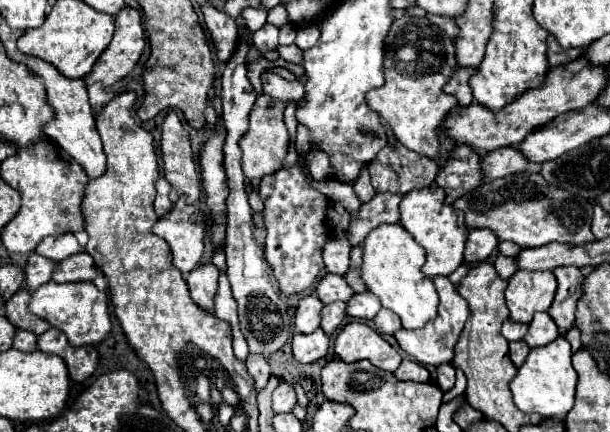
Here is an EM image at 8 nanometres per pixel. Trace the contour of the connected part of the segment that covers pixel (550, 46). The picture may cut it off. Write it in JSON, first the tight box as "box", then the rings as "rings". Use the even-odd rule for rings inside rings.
{"box":[547,37,583,67],"rings":[[[547,37],[547,61],[551,67],[569,63],[583,54],[583,48],[571,48],[568,50],[563,49],[557,45],[557,41],[553,41],[553,37]]]}

